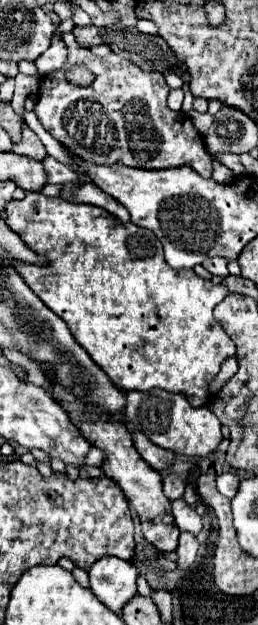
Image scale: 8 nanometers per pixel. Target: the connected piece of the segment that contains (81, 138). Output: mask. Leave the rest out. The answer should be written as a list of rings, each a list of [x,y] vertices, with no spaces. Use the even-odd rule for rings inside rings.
[[[64,33],[62,37],[64,37],[64,43],[68,45],[68,59],[60,71],[56,71],[54,75],[42,77],[38,101],[34,107],[36,117],[56,141],[60,141],[72,155],[90,163],[100,163],[100,165],[122,163],[126,167],[138,167],[138,169],[168,169],[168,167],[188,165],[194,171],[198,171],[202,177],[212,177],[212,155],[206,151],[202,135],[194,129],[186,113],[172,111],[166,105],[170,87],[166,85],[164,75],[144,73],[132,61],[122,59],[120,55],[114,55],[114,53],[100,59],[92,55],[90,49],[80,47],[72,33]],[[74,65],[84,65],[94,75],[94,81],[86,87],[70,83],[66,79],[66,73]]]

